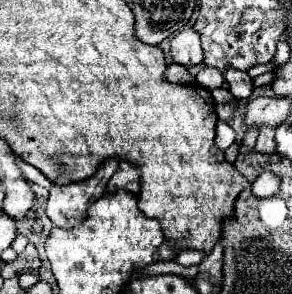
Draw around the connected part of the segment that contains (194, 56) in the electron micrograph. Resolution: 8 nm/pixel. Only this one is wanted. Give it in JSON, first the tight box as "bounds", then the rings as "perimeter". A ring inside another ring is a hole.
{"bounds":[171,28,203,68],"perimeter":[[[193,28],[177,32],[175,38],[171,40],[171,58],[175,64],[185,66],[185,68],[201,64],[203,48],[201,48],[201,40],[199,40],[199,32],[195,32]]]}

